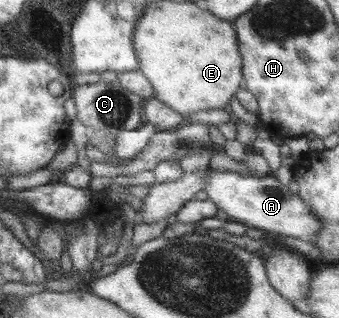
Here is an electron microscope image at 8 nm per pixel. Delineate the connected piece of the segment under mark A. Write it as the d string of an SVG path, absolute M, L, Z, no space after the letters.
M210 171L203 184L203 190L206 192L207 198L227 214L229 220L244 223L246 226L261 228L264 232L274 234L274 236L284 234L300 240L313 241L317 232L321 229L321 220L310 210L310 207L303 202L299 195L291 193L288 185L280 183L275 177L268 175L257 177L254 174L240 174L229 171Z

